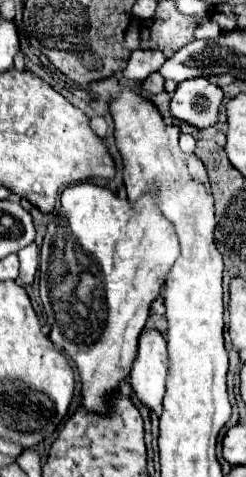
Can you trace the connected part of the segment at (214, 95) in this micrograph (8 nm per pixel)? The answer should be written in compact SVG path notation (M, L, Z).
M192 78L176 86L176 92L170 100L170 112L174 118L202 130L218 122L220 104L220 86L212 84L206 78Z

